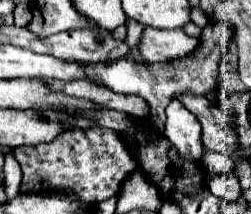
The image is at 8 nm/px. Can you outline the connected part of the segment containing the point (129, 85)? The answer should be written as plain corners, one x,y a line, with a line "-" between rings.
213,21
209,23
203,33
201,33
201,43
199,47
191,53
191,57
183,57
171,63
137,63
131,59
121,59
117,63
99,63
99,65
87,65
87,73
95,79
95,83
101,83
109,87
115,93
129,93
129,95
141,95
147,99
147,103
153,107
153,119
155,131
163,133
165,127
165,107
171,103
171,99
177,99
183,93
189,95
207,95
217,87
217,77
219,77
219,65
227,55
229,43
233,41
233,31
227,23

